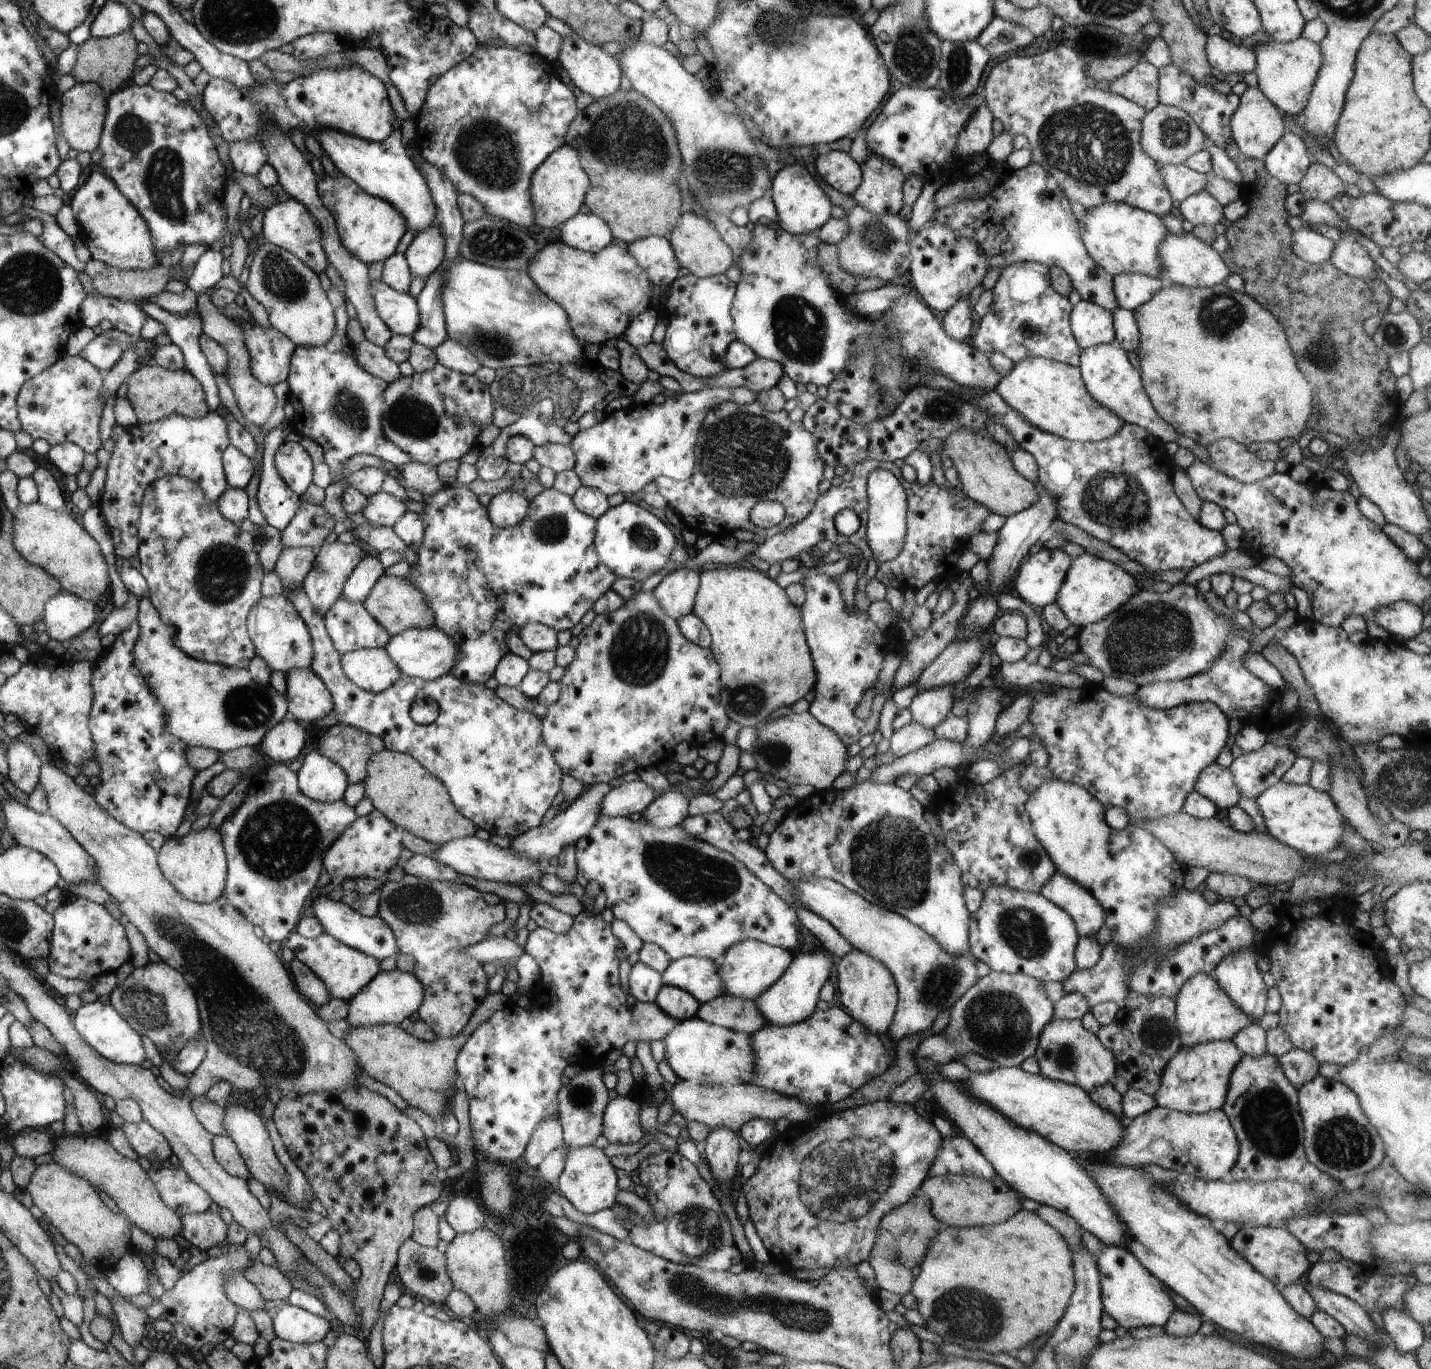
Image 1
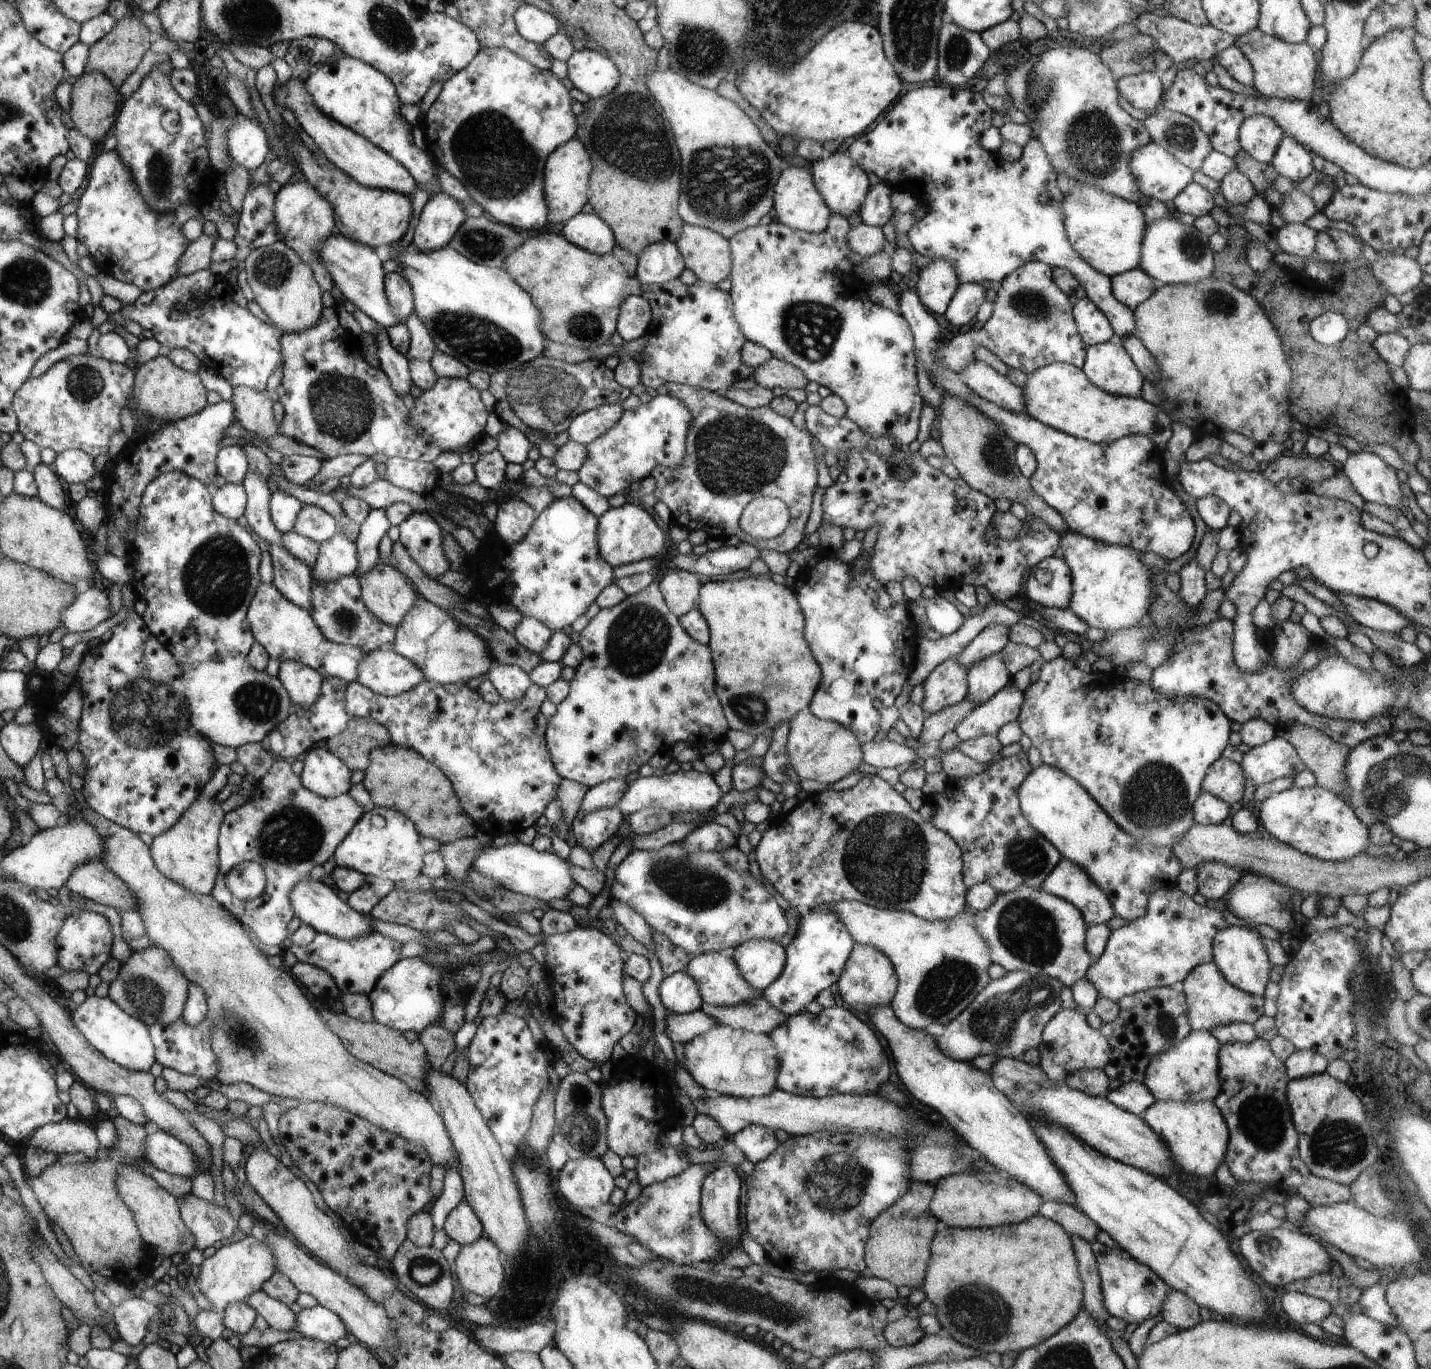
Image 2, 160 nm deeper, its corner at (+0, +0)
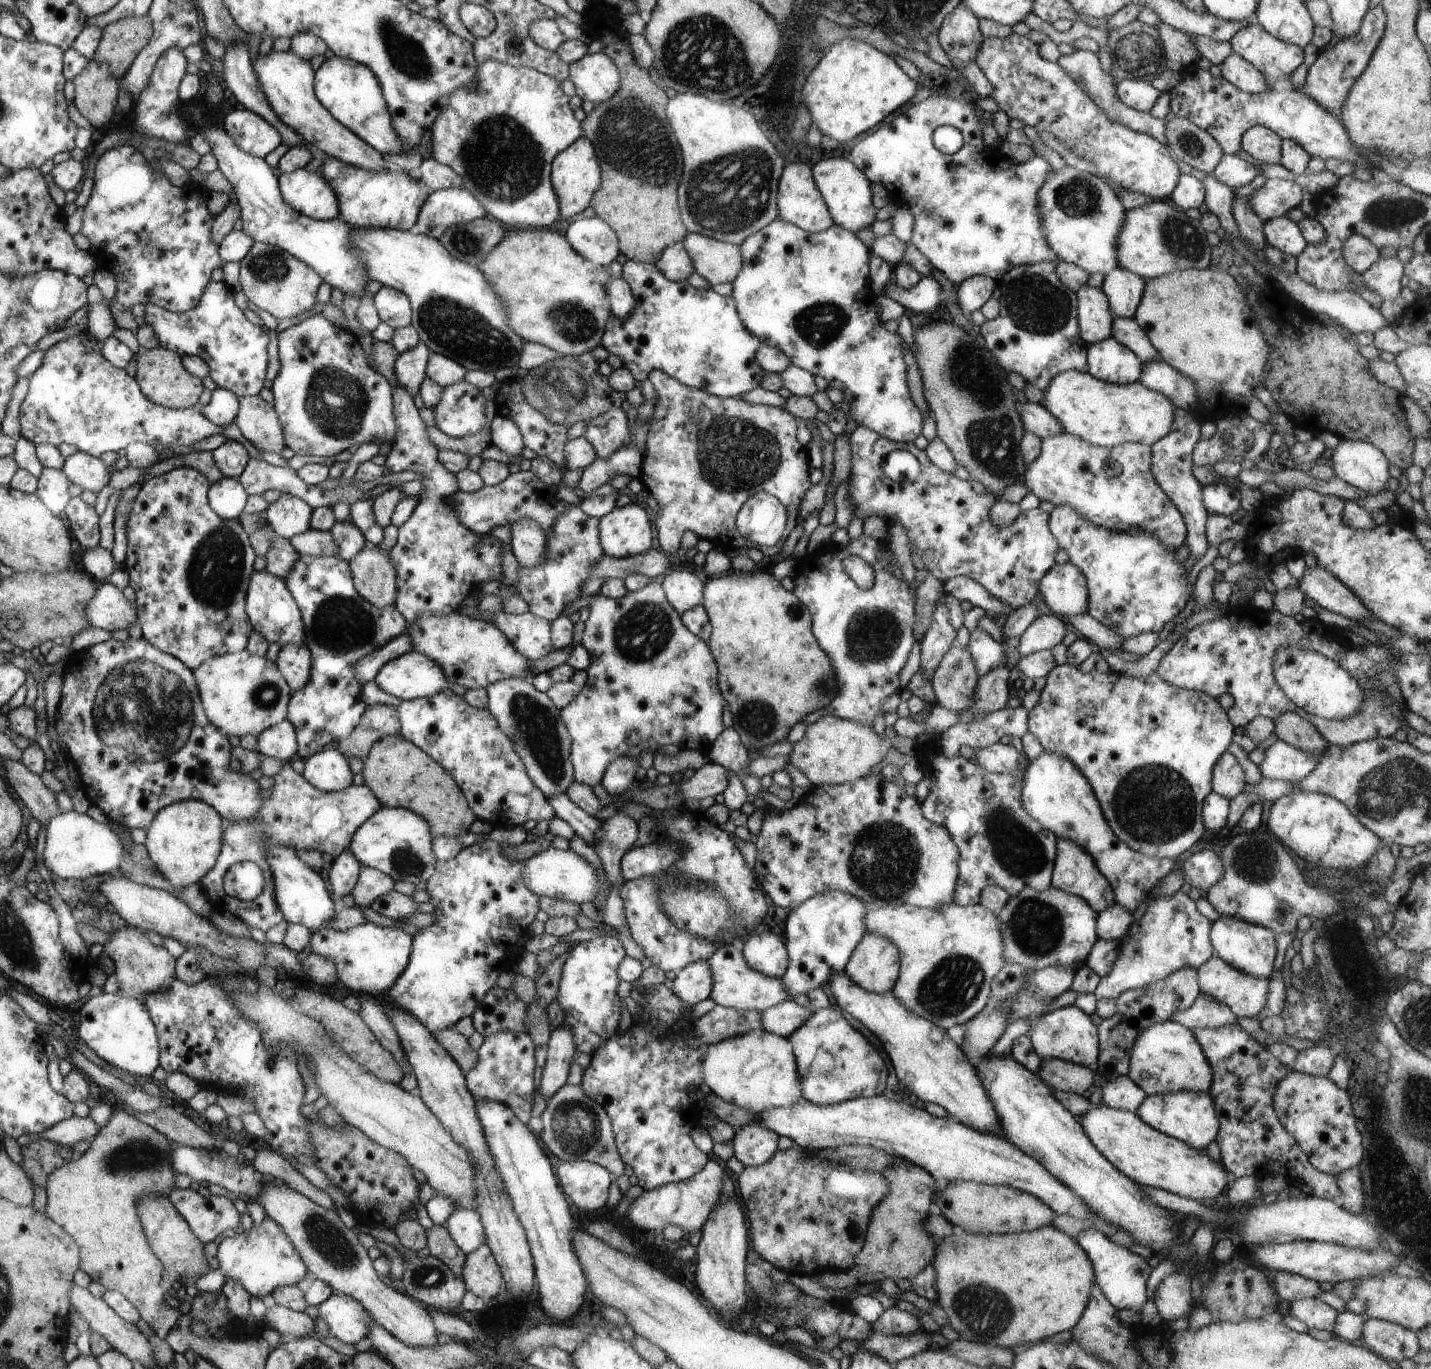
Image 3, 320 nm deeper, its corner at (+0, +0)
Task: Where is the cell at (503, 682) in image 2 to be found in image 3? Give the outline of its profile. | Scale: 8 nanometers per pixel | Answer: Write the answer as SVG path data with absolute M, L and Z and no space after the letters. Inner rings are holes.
M504 679L485 689L486 709L496 717L498 726L513 741L515 751L525 761L533 783L546 797L566 792L576 779L571 756L572 740L565 721L561 719L561 711L550 696L522 679Z

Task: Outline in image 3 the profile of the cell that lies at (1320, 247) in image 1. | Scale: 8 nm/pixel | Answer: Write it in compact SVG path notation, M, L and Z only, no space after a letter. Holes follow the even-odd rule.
M1284 216L1266 221L1263 233L1270 246L1284 252L1285 255L1297 257L1308 245L1299 225Z

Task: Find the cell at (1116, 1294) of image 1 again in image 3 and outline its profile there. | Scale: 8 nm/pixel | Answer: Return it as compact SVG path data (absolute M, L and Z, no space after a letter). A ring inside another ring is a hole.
M1088 1229L1081 1232L1075 1238L1078 1244L1086 1251L1092 1263L1095 1282L1104 1293L1104 1296L1117 1308L1140 1309L1147 1301L1148 1288L1146 1280L1153 1271L1146 1260L1138 1254L1130 1251L1127 1247L1120 1246L1110 1240L1103 1232L1098 1229Z

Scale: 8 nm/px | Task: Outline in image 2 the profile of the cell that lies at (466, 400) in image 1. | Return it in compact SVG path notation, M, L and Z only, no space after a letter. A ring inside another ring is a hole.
M437 377L436 384L430 389L422 391L419 398L414 401L414 410L409 412L411 416L411 423L414 423L414 428L427 438L427 441L437 444L443 451L456 451L468 446L472 446L472 442L475 442L474 438L478 434L484 432L484 426L486 426L486 418L488 418L488 412L486 412L486 406L482 404L480 400L480 391L476 390L469 383L468 379L453 379L446 377Z

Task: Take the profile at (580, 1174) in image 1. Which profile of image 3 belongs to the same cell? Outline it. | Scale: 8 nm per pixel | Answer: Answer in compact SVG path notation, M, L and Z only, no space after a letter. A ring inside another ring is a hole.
M559 1160L554 1168L561 1188L580 1210L596 1212L604 1208L608 1188L614 1180L607 1168L584 1160Z

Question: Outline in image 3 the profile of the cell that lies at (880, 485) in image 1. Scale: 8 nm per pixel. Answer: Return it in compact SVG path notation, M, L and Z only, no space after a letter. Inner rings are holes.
M862 535L851 539L843 548L833 546L824 548L816 554L810 555L813 567L804 574L797 574L793 580L795 583L794 596L802 602L803 606L810 611L811 629L820 648L832 659L835 677L837 680L837 696L825 708L828 715L834 715L843 719L858 721L860 724L872 727L872 721L876 716L885 713L882 708L884 701L894 693L900 693L899 672L902 670L912 645L916 640L913 630L917 622L915 606L917 600L903 578L897 579L886 567L886 560L878 554L883 547L888 550L887 542ZM848 555L860 556L867 560L874 570L875 579L871 588L860 589L854 580L848 576L842 566L842 560Z

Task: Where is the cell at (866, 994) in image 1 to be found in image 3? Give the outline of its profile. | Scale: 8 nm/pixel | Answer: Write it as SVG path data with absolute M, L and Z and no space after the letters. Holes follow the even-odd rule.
M866 932L852 951L844 972L868 992L893 990L901 964L899 948L880 933Z

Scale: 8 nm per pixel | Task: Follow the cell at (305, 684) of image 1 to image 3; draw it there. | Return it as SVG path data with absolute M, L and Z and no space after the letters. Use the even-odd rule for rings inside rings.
M288 643L281 646L276 664L292 691L299 691L311 680L312 662L312 652L308 646Z

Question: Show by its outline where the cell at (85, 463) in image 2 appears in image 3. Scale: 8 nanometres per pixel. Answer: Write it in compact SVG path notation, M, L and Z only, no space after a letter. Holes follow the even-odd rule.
M82 451L66 457L61 468L71 482L78 484L82 490L92 490L97 493L109 483L110 472L100 457L92 458L92 455Z

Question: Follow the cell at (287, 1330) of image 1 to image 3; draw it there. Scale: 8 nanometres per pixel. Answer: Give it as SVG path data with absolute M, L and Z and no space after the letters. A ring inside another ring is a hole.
M334 1292L318 1307L318 1316L328 1322L331 1336L350 1344L356 1344L369 1336L372 1314L354 1297Z

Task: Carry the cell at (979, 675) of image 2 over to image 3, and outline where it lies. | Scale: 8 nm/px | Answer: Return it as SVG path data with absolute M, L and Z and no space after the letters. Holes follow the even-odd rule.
M977 626L969 633L970 640L966 647L970 651L979 676L989 673L1002 663L1006 663L1006 654L1002 645L996 642L989 633Z

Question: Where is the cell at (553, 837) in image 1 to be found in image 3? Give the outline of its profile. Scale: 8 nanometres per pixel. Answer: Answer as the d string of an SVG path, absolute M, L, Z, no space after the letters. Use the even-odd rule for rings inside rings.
M617 756L606 767L605 776L601 785L608 794L626 793L637 782L636 767L638 762L631 756Z

